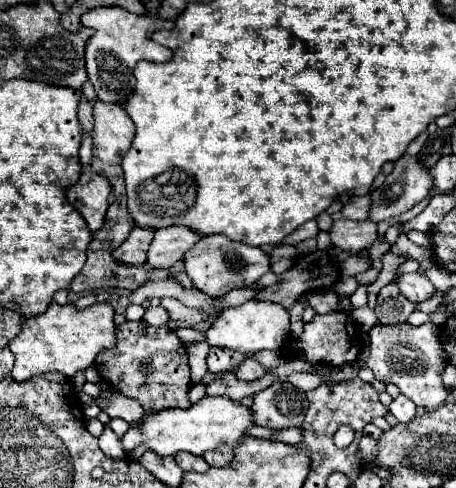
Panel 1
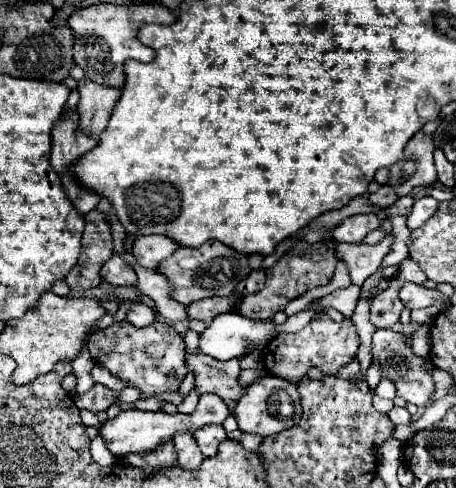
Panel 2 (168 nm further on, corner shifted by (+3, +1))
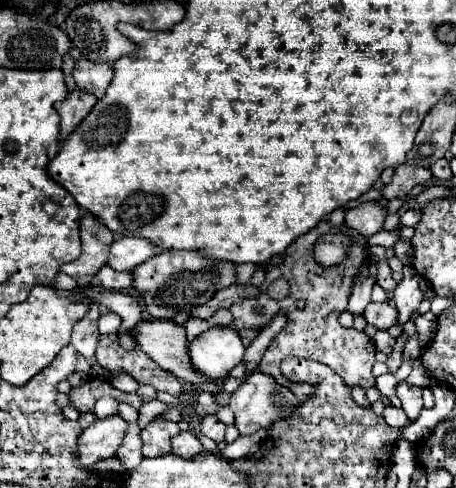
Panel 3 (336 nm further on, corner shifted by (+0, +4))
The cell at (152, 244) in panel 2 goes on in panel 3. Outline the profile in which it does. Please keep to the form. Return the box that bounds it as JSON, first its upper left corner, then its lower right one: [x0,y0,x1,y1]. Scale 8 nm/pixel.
[109,236,161,272]

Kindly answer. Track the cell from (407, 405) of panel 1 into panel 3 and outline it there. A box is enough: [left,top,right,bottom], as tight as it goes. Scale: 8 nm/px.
[383,406,409,428]

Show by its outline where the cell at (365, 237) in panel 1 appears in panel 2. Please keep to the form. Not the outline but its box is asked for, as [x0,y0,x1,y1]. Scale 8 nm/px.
[334,213,382,243]

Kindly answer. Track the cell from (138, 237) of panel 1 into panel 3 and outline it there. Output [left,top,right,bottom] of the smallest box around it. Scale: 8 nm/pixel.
[95,266,133,290]

